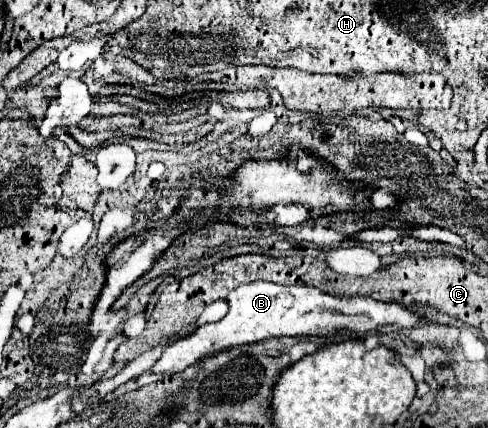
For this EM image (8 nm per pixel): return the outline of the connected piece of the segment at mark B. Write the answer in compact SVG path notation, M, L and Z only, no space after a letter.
M254 281L240 285L236 291L232 291L226 297L230 309L226 317L218 323L206 323L196 329L190 337L184 337L182 341L174 341L168 345L162 353L162 357L152 365L152 369L144 371L140 377L128 381L128 385L120 385L114 393L110 393L104 401L110 403L118 397L122 397L128 391L140 389L148 383L162 381L168 375L174 375L178 371L184 371L186 367L198 363L200 359L218 353L220 349L236 347L236 345L246 345L246 343L256 343L264 341L270 337L300 337L300 335L330 335L338 331L354 331L354 333L368 333L368 331L378 331L378 333L394 333L410 327L418 327L424 323L432 323L424 315L414 313L412 309L398 305L398 303L382 303L372 297L334 297L328 295L316 287L306 287L306 285L276 285L268 281Z

